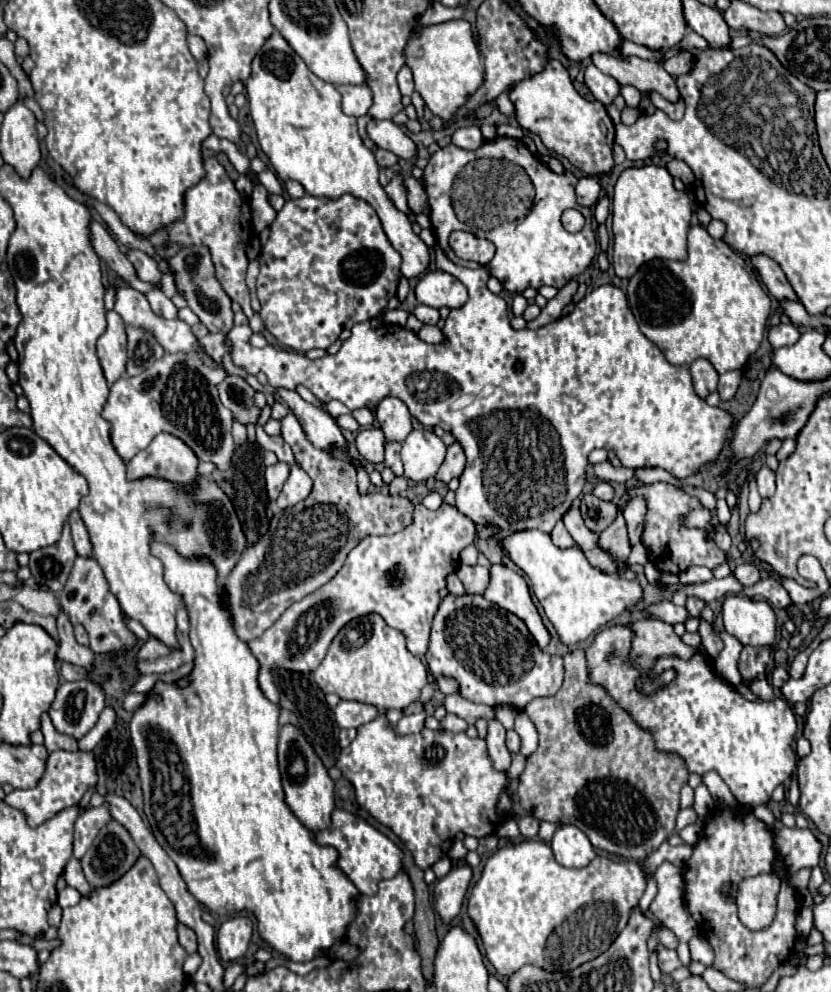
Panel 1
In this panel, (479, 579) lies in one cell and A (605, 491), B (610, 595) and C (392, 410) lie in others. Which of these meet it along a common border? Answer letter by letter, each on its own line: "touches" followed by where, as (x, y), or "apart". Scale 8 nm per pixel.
A: apart
B: apart
C: apart

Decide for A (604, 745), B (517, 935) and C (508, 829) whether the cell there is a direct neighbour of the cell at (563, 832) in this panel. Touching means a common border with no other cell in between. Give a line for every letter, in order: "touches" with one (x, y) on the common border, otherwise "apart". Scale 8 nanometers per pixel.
A: touches (583, 834)
B: touches (566, 866)
C: apart

